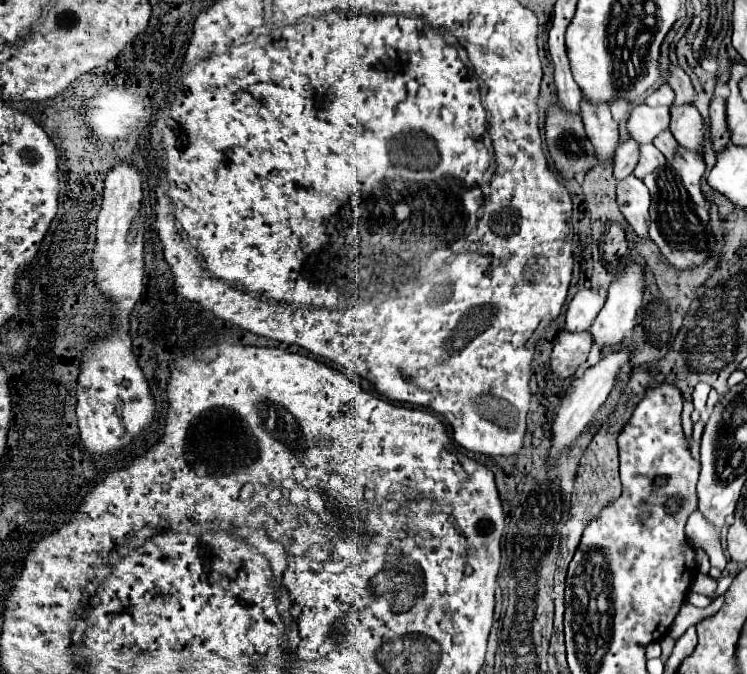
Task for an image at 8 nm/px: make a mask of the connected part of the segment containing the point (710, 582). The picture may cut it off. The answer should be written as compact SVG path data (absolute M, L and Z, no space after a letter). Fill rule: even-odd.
M698 572L698 574L696 574L696 578L694 578L694 582L692 582L692 588L690 588L690 592L704 594L704 596L708 596L708 598L710 598L710 596L714 596L714 592L716 592L716 586L718 586L718 582L716 582L712 576Z

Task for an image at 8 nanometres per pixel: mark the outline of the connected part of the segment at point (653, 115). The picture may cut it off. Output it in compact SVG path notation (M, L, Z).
M640 104L632 110L630 120L628 120L628 132L640 144L652 144L654 138L660 136L668 128L670 128L670 108L668 106L650 108L646 104Z

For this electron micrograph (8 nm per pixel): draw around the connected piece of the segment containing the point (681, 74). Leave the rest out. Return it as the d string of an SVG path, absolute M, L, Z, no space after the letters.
M670 66L670 78L668 84L676 92L676 106L694 106L696 90L690 82L690 76L680 66Z

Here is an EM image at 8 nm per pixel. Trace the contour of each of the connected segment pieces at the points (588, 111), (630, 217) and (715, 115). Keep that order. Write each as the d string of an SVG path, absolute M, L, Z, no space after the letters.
M582 100L582 122L588 134L588 140L594 146L596 160L600 164L614 162L614 152L618 148L618 124L610 116L606 104L594 106L588 100Z
M628 176L618 182L618 204L620 212L634 228L640 238L648 238L648 224L650 224L650 194L642 180L636 176Z
M714 98L710 104L710 136L716 152L730 142L730 130L726 122L726 98Z

